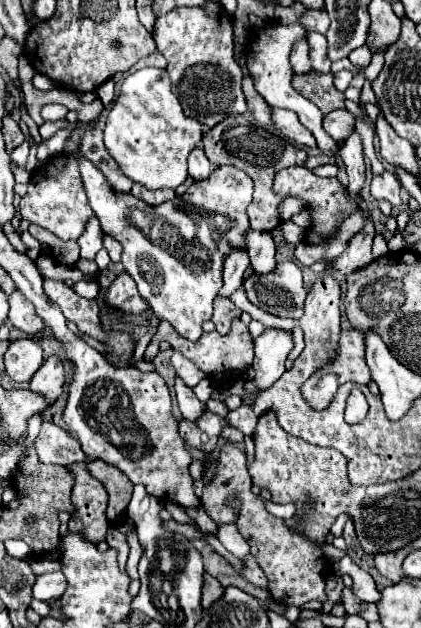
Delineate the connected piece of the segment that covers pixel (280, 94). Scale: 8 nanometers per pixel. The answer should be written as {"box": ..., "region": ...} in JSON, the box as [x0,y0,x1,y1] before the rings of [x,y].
{"box":[246,21,338,153],"region":[[[278,21],[268,23],[265,29],[257,30],[253,33],[251,40],[246,47],[246,67],[248,67],[248,73],[250,77],[254,79],[254,87],[256,91],[266,99],[268,105],[272,107],[282,107],[282,109],[290,109],[298,115],[300,123],[304,127],[308,127],[312,131],[312,135],[316,137],[316,143],[322,151],[334,151],[338,153],[338,145],[336,141],[324,133],[322,129],[322,113],[320,109],[306,97],[302,97],[294,85],[292,85],[292,77],[294,77],[294,69],[290,65],[290,53],[292,53],[292,47],[294,43],[306,39],[306,31],[300,23],[290,23],[290,25],[282,25]]]}

